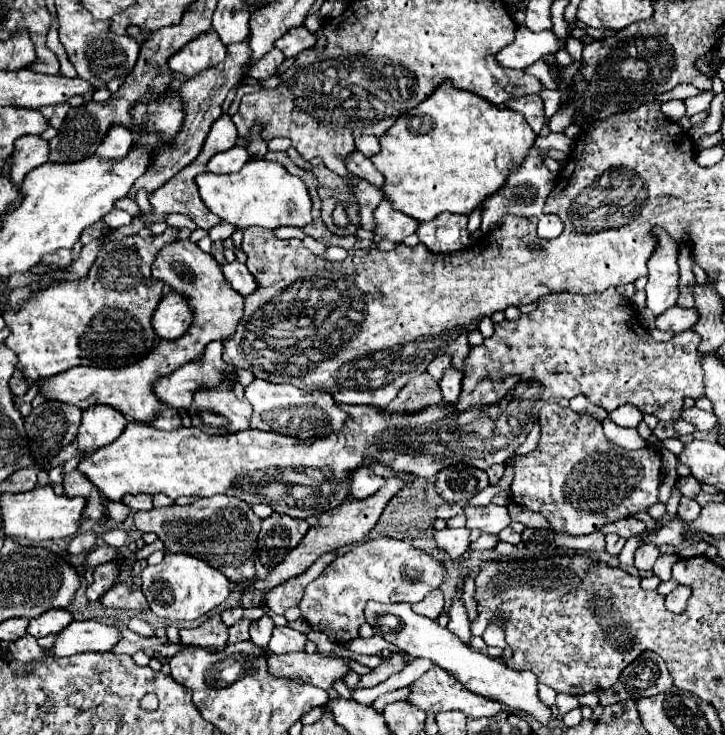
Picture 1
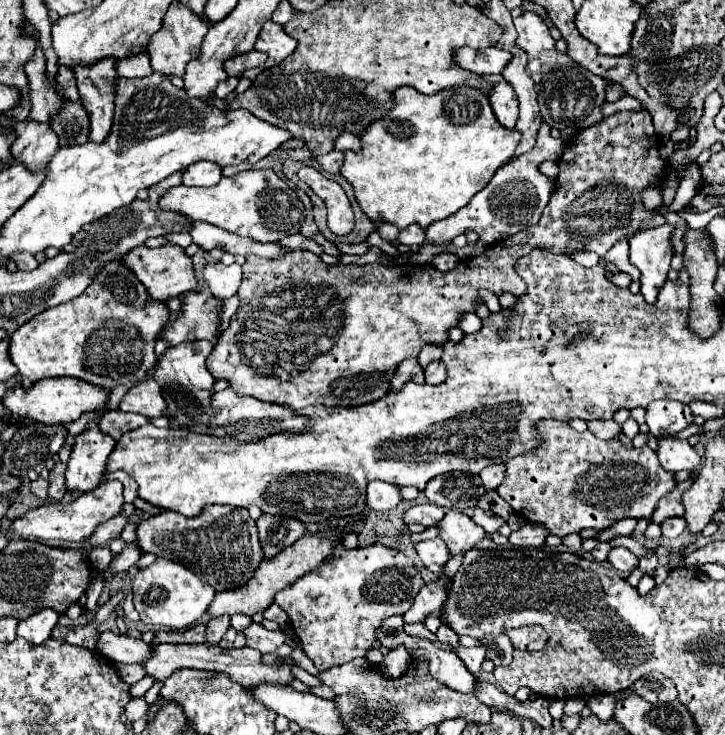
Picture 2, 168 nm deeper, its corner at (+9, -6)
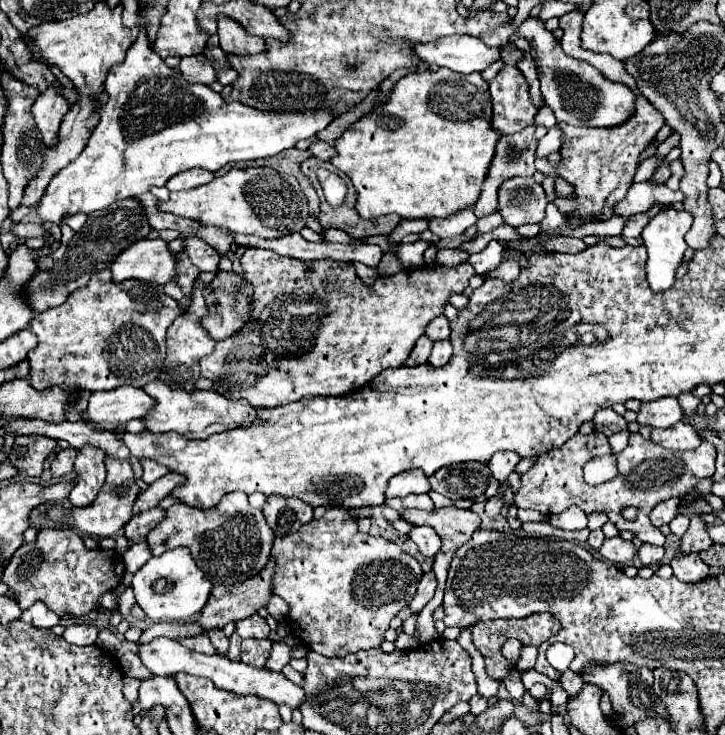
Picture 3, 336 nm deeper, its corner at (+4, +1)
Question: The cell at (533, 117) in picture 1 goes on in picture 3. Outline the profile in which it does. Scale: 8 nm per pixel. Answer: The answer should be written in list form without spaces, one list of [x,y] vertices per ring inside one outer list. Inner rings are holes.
[[[505,65],[489,83],[489,91],[495,129],[509,135],[533,121],[537,109],[529,99],[529,85],[517,67]]]

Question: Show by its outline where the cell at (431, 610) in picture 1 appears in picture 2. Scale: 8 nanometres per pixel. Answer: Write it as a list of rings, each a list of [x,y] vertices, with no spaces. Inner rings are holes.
[[[456,556],[454,560],[450,560],[444,568],[444,576],[440,574],[436,582],[430,582],[430,584],[424,584],[422,590],[418,592],[414,604],[410,610],[404,612],[404,622],[424,622],[424,618],[428,614],[436,614],[440,612],[442,604],[446,602],[446,582],[452,580],[452,574],[456,572],[458,564],[462,562],[462,556]]]

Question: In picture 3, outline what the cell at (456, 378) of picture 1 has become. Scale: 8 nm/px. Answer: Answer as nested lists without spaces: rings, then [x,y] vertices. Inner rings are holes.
[[[435,341],[429,363],[433,367],[441,367],[449,361],[449,357],[451,357],[451,341]]]

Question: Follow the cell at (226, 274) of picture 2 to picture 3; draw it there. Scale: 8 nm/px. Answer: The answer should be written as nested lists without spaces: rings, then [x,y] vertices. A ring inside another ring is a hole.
[[[189,237],[185,241],[185,253],[193,261],[193,265],[199,267],[199,271],[217,271],[219,253],[199,237]]]

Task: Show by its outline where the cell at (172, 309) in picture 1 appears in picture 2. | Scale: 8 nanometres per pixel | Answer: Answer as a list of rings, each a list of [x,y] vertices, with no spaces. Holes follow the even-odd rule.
[[[210,290],[190,292],[182,296],[182,312],[164,328],[162,338],[174,344],[192,340],[214,340],[220,332],[222,302],[218,302]]]

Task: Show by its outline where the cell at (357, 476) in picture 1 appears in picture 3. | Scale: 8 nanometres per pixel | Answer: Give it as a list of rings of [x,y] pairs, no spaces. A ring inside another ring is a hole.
[[[413,469],[413,471],[403,471],[395,477],[391,477],[387,489],[385,489],[385,499],[391,499],[391,497],[407,497],[411,493],[427,493],[431,487],[429,487],[429,481],[427,477],[423,475],[423,471],[419,469]]]

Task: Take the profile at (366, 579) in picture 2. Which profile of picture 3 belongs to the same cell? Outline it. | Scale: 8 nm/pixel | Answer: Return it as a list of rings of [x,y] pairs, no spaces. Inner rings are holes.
[[[341,507],[327,509],[321,519],[313,519],[311,523],[303,525],[303,529],[291,535],[275,537],[271,555],[277,559],[273,593],[285,599],[291,607],[291,635],[297,637],[309,651],[325,657],[345,657],[361,649],[379,647],[391,619],[411,603],[411,597],[415,597],[419,577],[423,575],[421,563],[415,557],[403,553],[399,545],[383,537],[359,533],[355,519],[347,509]]]

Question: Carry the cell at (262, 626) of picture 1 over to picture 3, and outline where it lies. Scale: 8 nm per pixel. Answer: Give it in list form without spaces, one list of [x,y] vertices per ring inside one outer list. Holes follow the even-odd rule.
[[[243,639],[241,641],[241,661],[249,663],[253,667],[261,669],[265,667],[265,661],[271,651],[271,641],[269,639]]]

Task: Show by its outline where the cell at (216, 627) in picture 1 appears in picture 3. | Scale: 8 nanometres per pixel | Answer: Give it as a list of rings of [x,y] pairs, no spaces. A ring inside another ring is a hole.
[[[155,623],[143,631],[139,643],[149,643],[155,637],[179,639],[179,637],[197,637],[201,633],[203,627],[199,623]]]

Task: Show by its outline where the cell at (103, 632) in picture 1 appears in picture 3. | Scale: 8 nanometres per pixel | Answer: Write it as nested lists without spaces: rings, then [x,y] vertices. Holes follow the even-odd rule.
[[[155,639],[151,641],[149,645],[139,645],[139,659],[143,661],[143,665],[155,673],[155,675],[167,675],[167,677],[173,677],[175,673],[191,673],[195,677],[207,677],[211,679],[219,689],[225,689],[225,691],[233,691],[233,693],[239,693],[239,695],[255,695],[255,697],[261,697],[261,699],[269,699],[277,705],[289,705],[291,709],[297,709],[301,703],[303,703],[303,687],[291,683],[283,673],[275,673],[275,671],[269,671],[269,669],[255,669],[251,665],[245,665],[241,661],[231,661],[229,657],[225,655],[203,655],[203,653],[195,653],[191,649],[185,649],[181,643],[177,641],[171,641],[171,639]]]

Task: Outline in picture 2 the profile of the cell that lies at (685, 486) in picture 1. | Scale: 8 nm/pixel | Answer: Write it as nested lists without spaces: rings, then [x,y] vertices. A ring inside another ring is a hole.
[[[688,478],[686,482],[680,482],[678,488],[674,488],[674,492],[668,492],[668,494],[658,502],[658,506],[656,506],[654,514],[652,514],[652,522],[662,524],[662,522],[668,520],[668,518],[682,516],[682,500],[680,500],[680,496],[682,496],[682,492],[690,486],[690,482],[692,482],[690,478]]]

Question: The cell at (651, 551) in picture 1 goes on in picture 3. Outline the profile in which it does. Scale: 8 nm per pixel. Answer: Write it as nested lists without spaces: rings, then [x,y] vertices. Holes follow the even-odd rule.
[[[621,537],[605,539],[603,547],[599,549],[599,555],[617,563],[617,565],[627,565],[635,555],[635,545],[631,541],[621,539]]]

